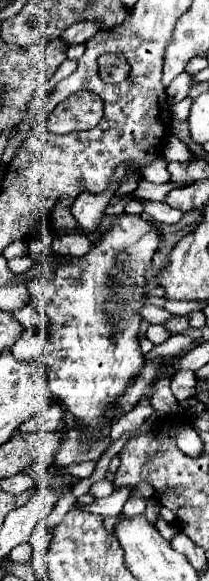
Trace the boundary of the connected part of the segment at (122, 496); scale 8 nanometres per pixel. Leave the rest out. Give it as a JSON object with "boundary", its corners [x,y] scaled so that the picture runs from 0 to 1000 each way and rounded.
{"boundary":[[[608,840],[608,847],[550,843],[531,854],[512,854],[512,857],[493,857],[493,861],[455,861],[445,867],[388,871],[388,878],[445,881],[445,885],[483,885],[483,888],[569,888],[589,867],[598,867],[608,857],[617,857],[617,847],[627,847],[617,840]]]}

